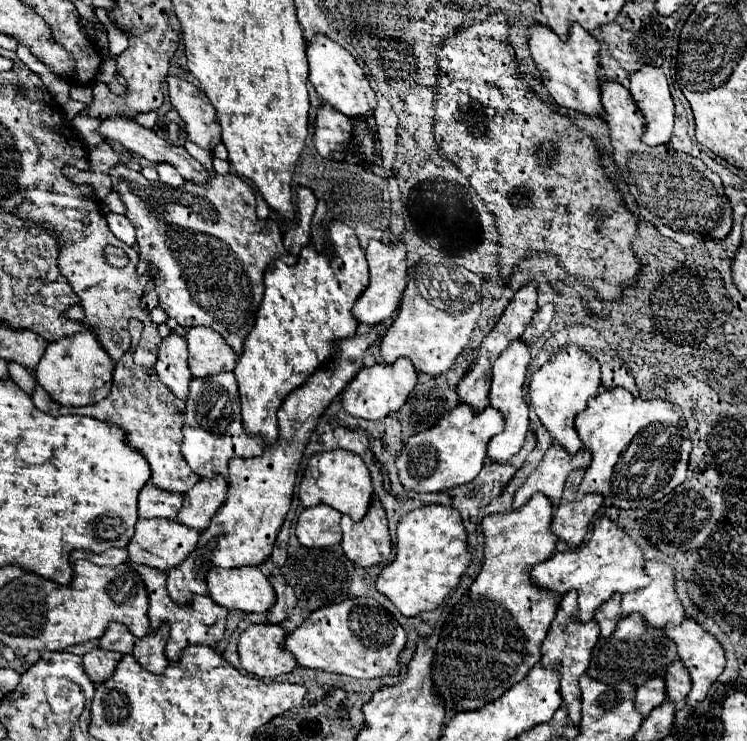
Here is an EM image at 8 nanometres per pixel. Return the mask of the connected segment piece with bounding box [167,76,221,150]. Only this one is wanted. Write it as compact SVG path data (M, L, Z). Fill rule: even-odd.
M175 76L167 78L167 90L173 108L185 122L187 138L199 148L213 150L221 142L221 128L205 92Z

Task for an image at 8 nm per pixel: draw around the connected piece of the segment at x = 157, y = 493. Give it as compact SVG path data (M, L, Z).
M147 484L139 494L139 518L169 518L175 520L177 512L183 504L181 494L161 494L161 490L153 490Z

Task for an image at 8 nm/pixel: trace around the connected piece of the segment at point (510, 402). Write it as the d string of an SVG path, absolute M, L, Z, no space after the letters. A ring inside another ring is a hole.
M513 340L509 344L509 348L503 350L503 354L495 360L493 364L493 382L491 382L491 392L489 392L489 402L491 406L497 406L497 410L501 410L503 418L505 418L505 430L497 436L491 438L487 454L491 462L505 462L507 458L511 458L513 454L519 452L519 448L523 446L525 434L529 430L529 408L523 396L523 382L525 382L525 372L527 366L531 362L531 350L523 340Z

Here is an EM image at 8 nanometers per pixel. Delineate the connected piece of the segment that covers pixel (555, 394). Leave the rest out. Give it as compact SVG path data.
M569 344L565 346L565 352L559 352L551 356L533 376L529 382L529 396L533 402L533 408L543 422L543 426L551 432L553 440L563 444L567 452L577 452L581 448L581 438L573 426L573 418L577 412L581 412L587 406L587 400L597 394L601 388L601 370L593 356L589 356L585 350Z

